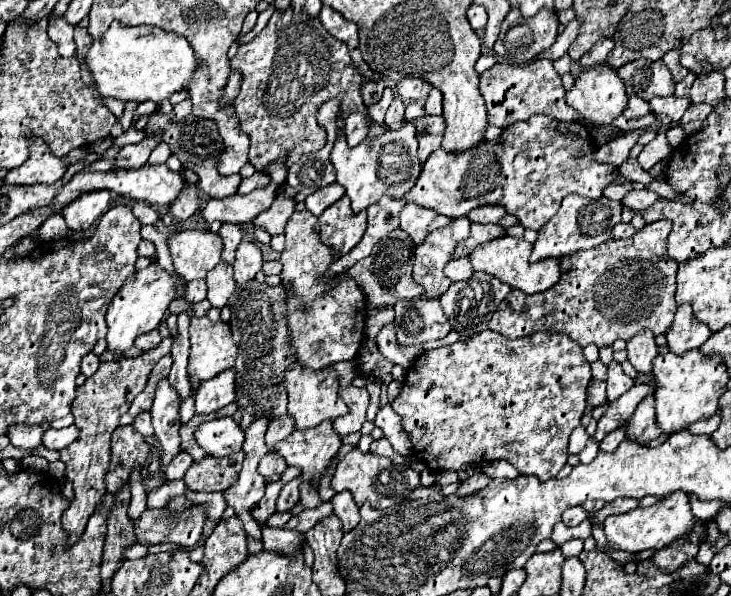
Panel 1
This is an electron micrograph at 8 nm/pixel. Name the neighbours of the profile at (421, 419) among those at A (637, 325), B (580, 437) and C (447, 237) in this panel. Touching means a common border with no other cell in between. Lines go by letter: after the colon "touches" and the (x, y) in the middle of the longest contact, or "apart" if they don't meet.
A: touches (534, 332)
B: touches (569, 437)
C: apart

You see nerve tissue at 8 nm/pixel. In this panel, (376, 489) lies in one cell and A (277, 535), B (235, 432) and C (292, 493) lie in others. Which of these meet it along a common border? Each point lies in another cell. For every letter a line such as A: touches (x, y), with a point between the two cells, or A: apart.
A: apart
B: apart
C: apart

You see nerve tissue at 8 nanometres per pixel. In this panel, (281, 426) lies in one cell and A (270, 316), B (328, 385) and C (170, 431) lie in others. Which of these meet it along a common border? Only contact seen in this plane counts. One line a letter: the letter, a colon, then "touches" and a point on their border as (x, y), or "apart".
A: touches (279, 417)
B: touches (292, 417)
C: apart

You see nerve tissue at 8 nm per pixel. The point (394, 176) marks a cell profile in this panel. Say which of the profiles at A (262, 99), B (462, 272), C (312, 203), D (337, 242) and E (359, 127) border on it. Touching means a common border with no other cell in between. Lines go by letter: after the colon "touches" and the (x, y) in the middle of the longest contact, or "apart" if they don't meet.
A: touches (377, 135)
B: apart
C: touches (342, 186)
D: touches (351, 205)
E: touches (346, 140)

